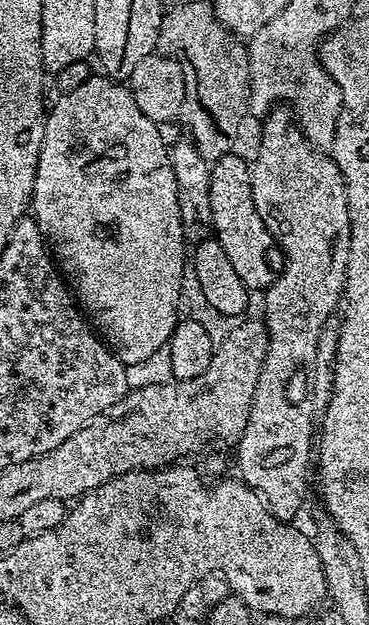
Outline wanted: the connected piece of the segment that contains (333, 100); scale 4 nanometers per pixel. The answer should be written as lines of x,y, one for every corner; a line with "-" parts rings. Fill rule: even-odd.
311,48
311,52
307,52
305,56
303,56
303,52
287,52
285,58
279,58
279,60
275,60
275,64
271,64
271,68
263,68
263,64
261,64
261,70
250,72
251,90
248,98
250,115
255,115
257,118
266,117
272,108
280,103
277,101
290,100
293,103
289,104
292,106
296,122
307,141
318,150
330,151
335,144
337,120
340,119
340,114
343,111
343,93
340,86
336,84
335,80
329,78
323,67
320,67
318,48

